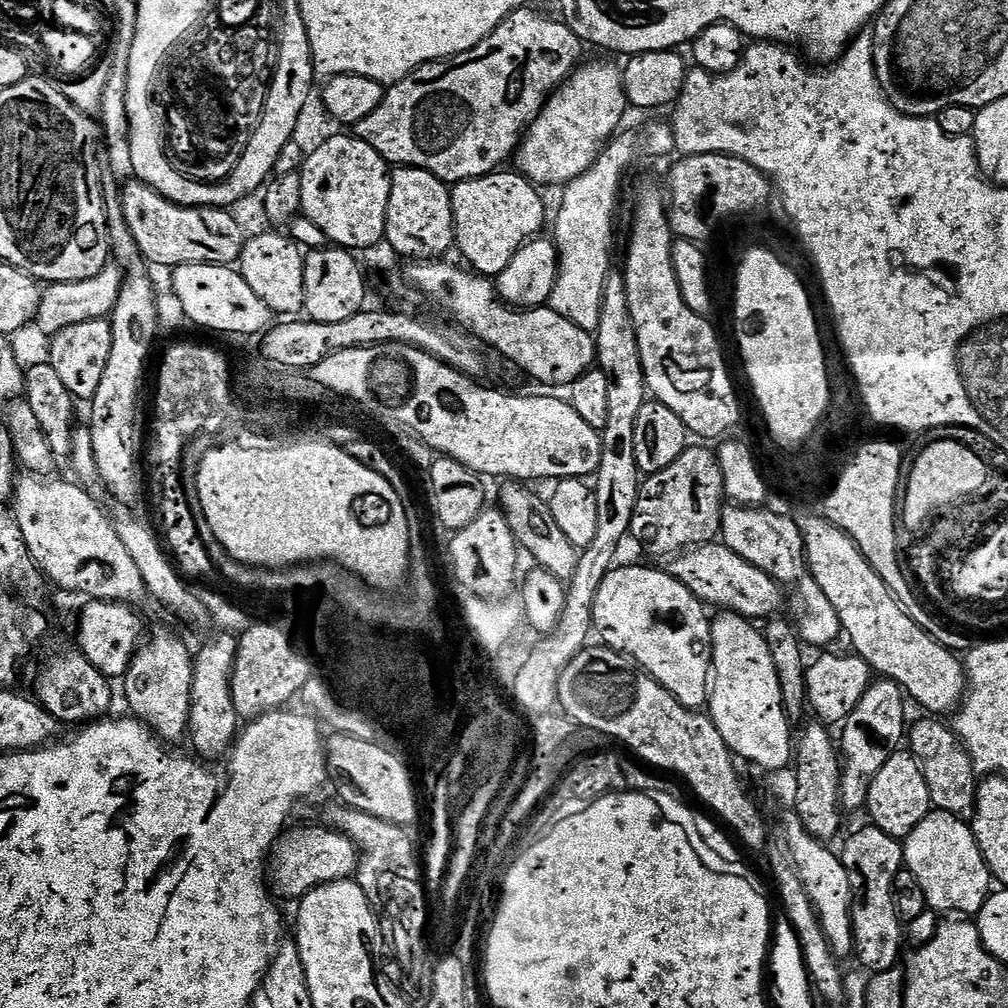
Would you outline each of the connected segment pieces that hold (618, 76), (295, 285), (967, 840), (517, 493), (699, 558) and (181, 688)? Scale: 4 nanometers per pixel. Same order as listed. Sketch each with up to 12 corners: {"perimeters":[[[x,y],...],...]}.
{"perimeters":[[[581,63],[514,157],[533,184],[590,170],[625,123],[624,74]],[[280,230],[249,235],[242,278],[280,318],[303,313],[305,253]],[[929,812],[903,841],[929,909],[972,918],[994,888],[976,835]],[[504,482],[499,507],[517,545],[567,582],[580,552],[547,503]],[[722,542],[687,549],[672,577],[717,609],[772,618],[781,585]],[[160,628],[122,677],[132,711],[185,739],[193,649]]]}

